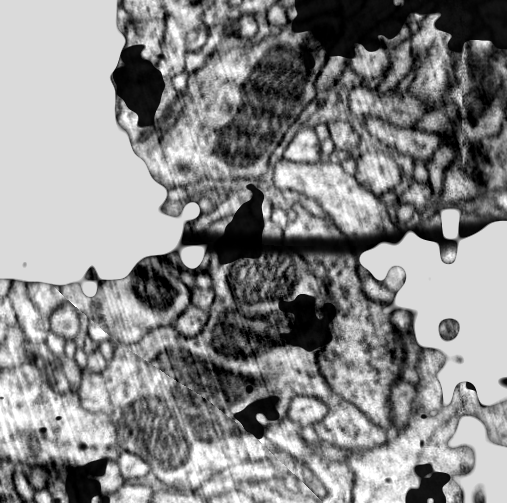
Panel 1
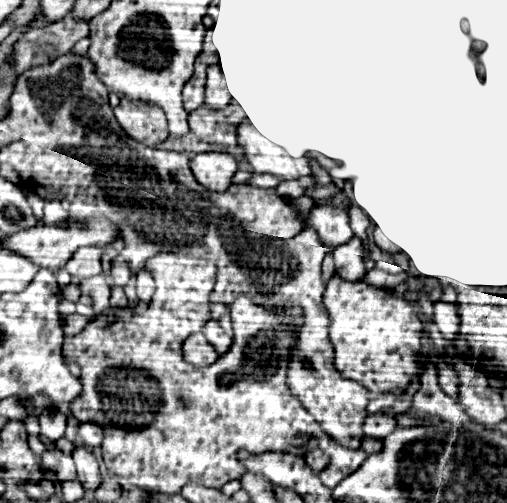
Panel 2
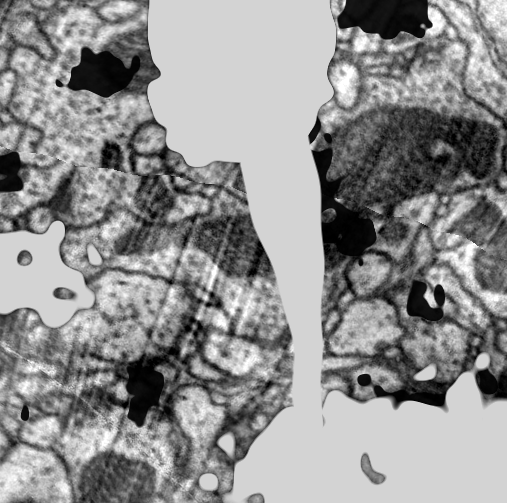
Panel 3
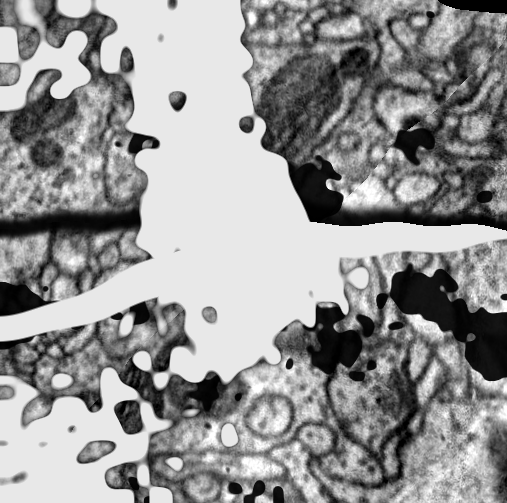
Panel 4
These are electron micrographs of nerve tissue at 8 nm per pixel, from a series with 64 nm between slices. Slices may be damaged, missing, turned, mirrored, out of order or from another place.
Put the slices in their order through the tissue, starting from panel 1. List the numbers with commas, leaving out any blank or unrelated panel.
1, 4, 2, 3

